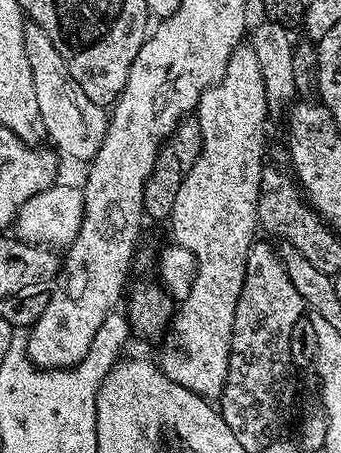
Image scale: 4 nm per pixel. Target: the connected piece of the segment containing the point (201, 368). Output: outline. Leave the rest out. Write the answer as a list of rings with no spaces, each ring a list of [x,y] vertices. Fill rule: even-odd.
[[[249,43],[239,45],[228,59],[222,78],[206,89],[198,100],[196,116],[200,123],[202,150],[192,163],[192,171],[184,175],[180,192],[176,194],[176,207],[172,207],[168,226],[174,232],[173,244],[187,249],[196,258],[194,279],[190,289],[181,298],[182,306],[172,317],[174,330],[170,333],[170,346],[162,353],[160,368],[168,379],[188,387],[207,399],[218,399],[228,375],[228,359],[232,347],[232,323],[236,323],[236,303],[244,287],[248,251],[256,239],[258,224],[258,192],[262,189],[262,170],[266,157],[266,92],[260,75],[260,62]]]

